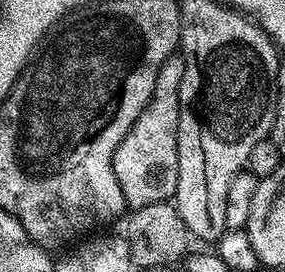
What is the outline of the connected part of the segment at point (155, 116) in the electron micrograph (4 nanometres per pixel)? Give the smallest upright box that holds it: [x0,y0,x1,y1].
[112,54,184,210]

